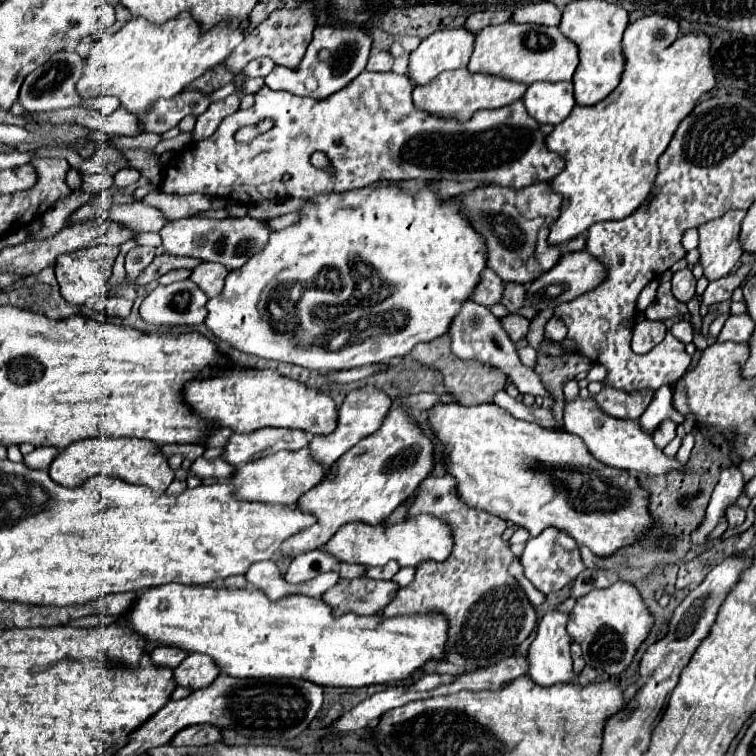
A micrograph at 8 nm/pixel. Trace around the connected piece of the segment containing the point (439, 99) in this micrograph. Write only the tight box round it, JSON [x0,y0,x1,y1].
[412,68,526,122]

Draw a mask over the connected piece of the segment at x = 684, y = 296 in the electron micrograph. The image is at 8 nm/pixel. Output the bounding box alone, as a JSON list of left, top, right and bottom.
[672,268,696,302]

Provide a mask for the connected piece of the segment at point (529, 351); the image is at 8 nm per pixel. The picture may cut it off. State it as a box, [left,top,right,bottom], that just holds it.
[518,346,538,368]

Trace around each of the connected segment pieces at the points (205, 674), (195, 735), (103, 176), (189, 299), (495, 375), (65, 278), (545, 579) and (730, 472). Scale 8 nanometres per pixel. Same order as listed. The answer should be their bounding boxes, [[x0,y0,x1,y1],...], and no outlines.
[[174,654,220,690],[170,726,220,746],[82,172,112,194],[140,280,206,326],[410,336,506,406],[56,246,118,306],[520,528,584,594],[690,466,744,546]]

